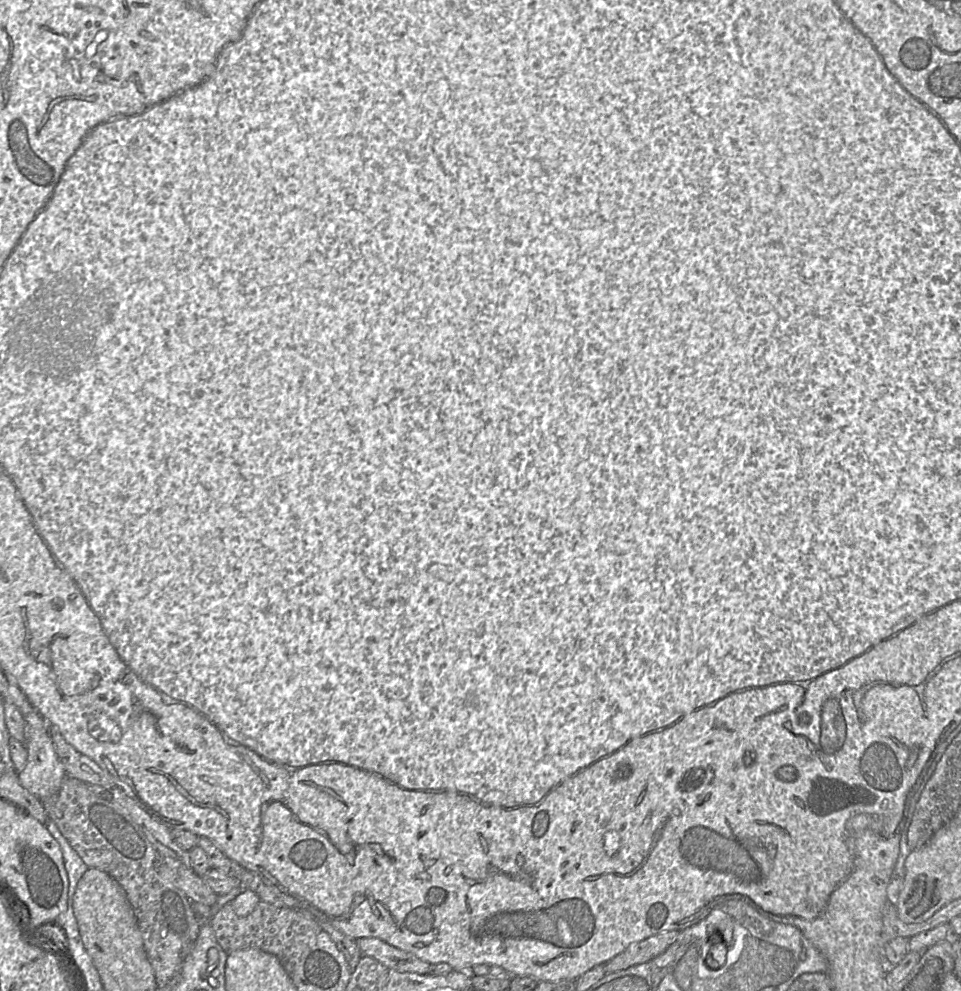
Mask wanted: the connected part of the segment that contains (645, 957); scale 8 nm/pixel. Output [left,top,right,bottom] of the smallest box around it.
[605,932,680,974]

